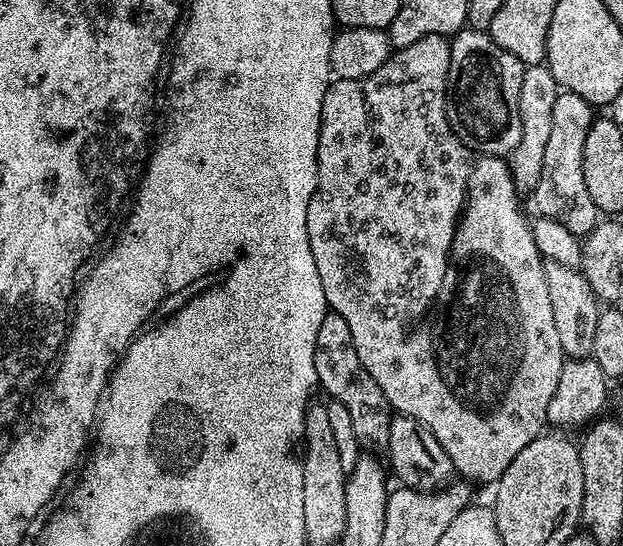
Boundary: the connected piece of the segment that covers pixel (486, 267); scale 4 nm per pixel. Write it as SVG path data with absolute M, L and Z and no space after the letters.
M447 36L418 38L418 42L413 42L411 46L395 49L388 60L382 62L382 66L378 66L378 70L374 70L374 74L353 80L333 79L332 83L328 85L326 98L322 98L320 137L318 138L318 174L316 175L316 189L310 198L310 206L306 210L306 234L310 238L310 254L314 254L314 266L318 266L318 278L322 278L322 294L326 294L328 307L331 311L342 314L342 318L346 318L346 322L350 326L350 338L354 338L354 350L358 350L358 362L366 370L366 374L370 374L370 378L374 378L374 382L378 382L378 386L382 386L382 394L386 394L393 413L414 418L418 422L422 422L422 426L430 426L430 434L434 434L434 438L438 438L438 442L442 442L442 450L446 450L453 469L459 475L461 472L464 475L461 477L465 481L475 482L477 485L479 485L478 483L491 485L500 479L506 466L510 466L510 462L514 462L514 458L518 458L518 454L522 454L522 450L526 450L526 446L530 446L530 442L534 442L534 438L538 438L545 431L548 424L550 398L554 398L554 390L558 390L558 378L562 378L566 357L562 350L562 342L558 342L558 329L554 326L554 309L550 306L550 289L546 286L546 274L544 273L545 259L540 255L538 246L534 246L532 225L529 217L524 217L524 208L520 205L522 196L514 186L514 178L508 169L507 159L502 156L487 156L484 152L475 152L458 138L458 134L454 134L448 121L446 94L448 93L451 49L452 45Z

